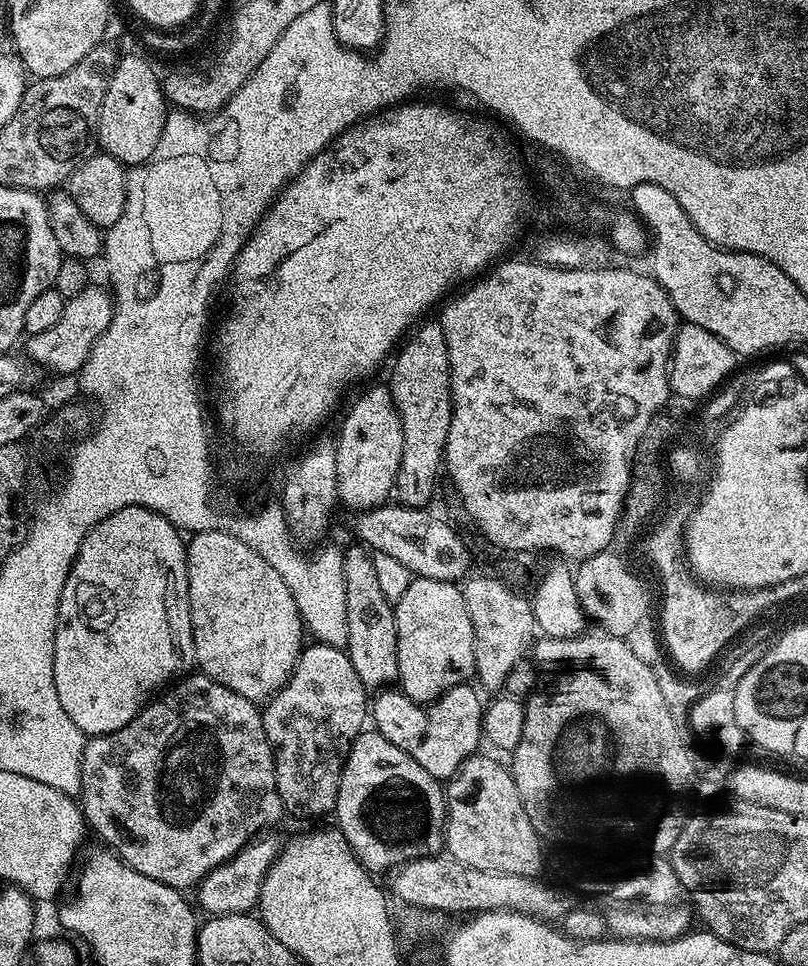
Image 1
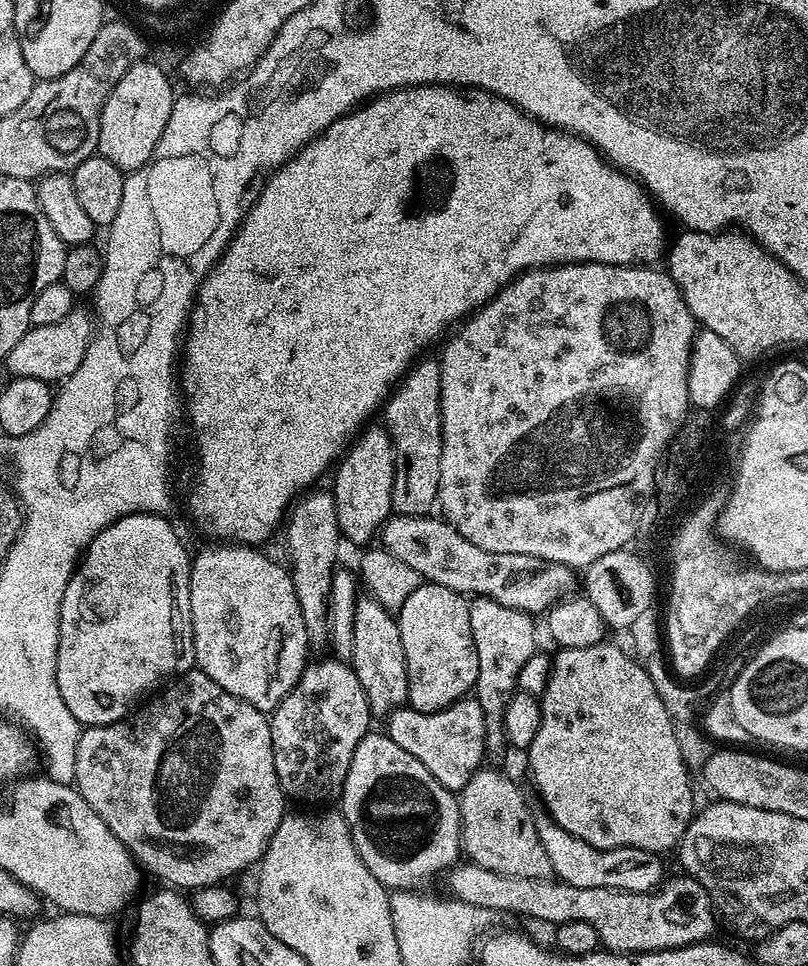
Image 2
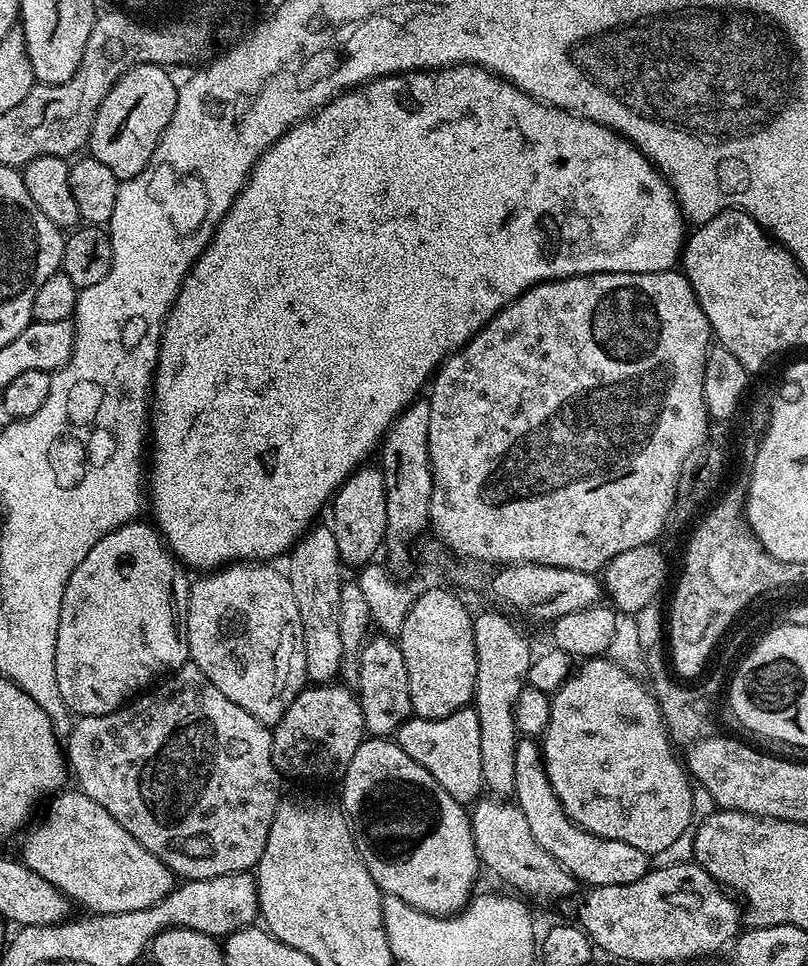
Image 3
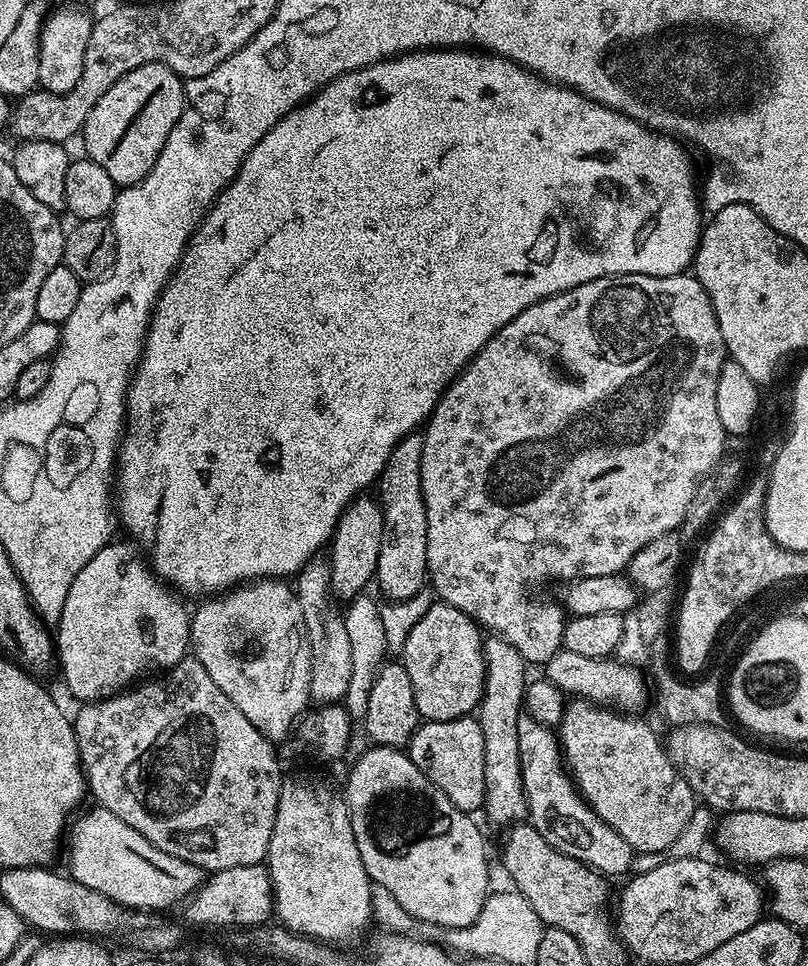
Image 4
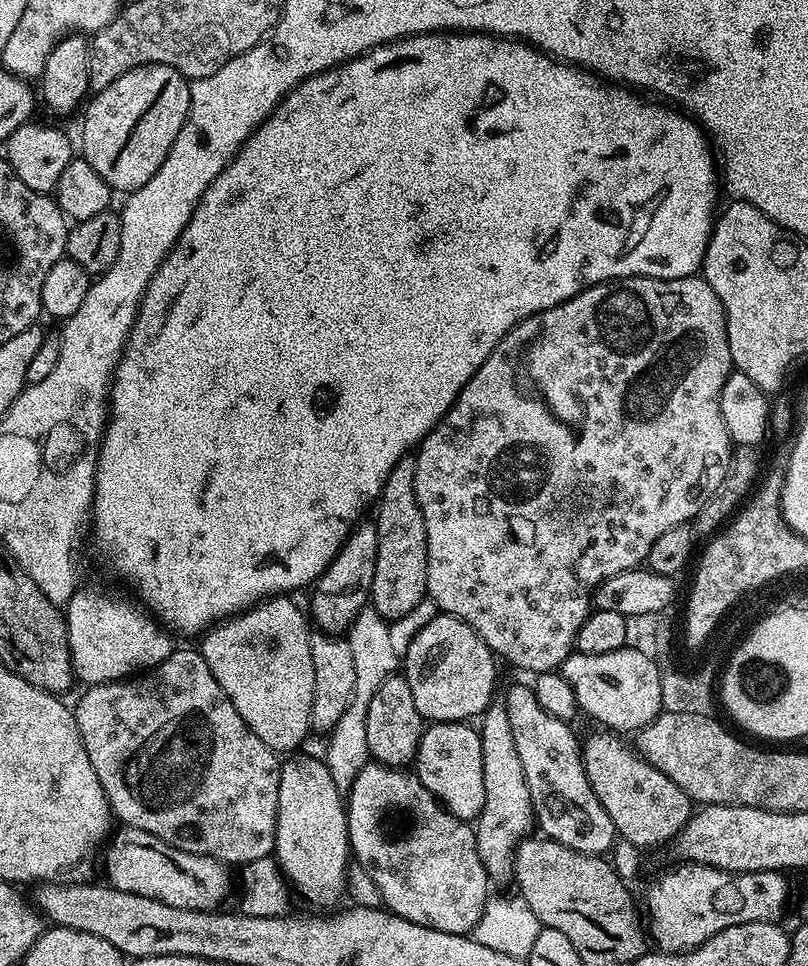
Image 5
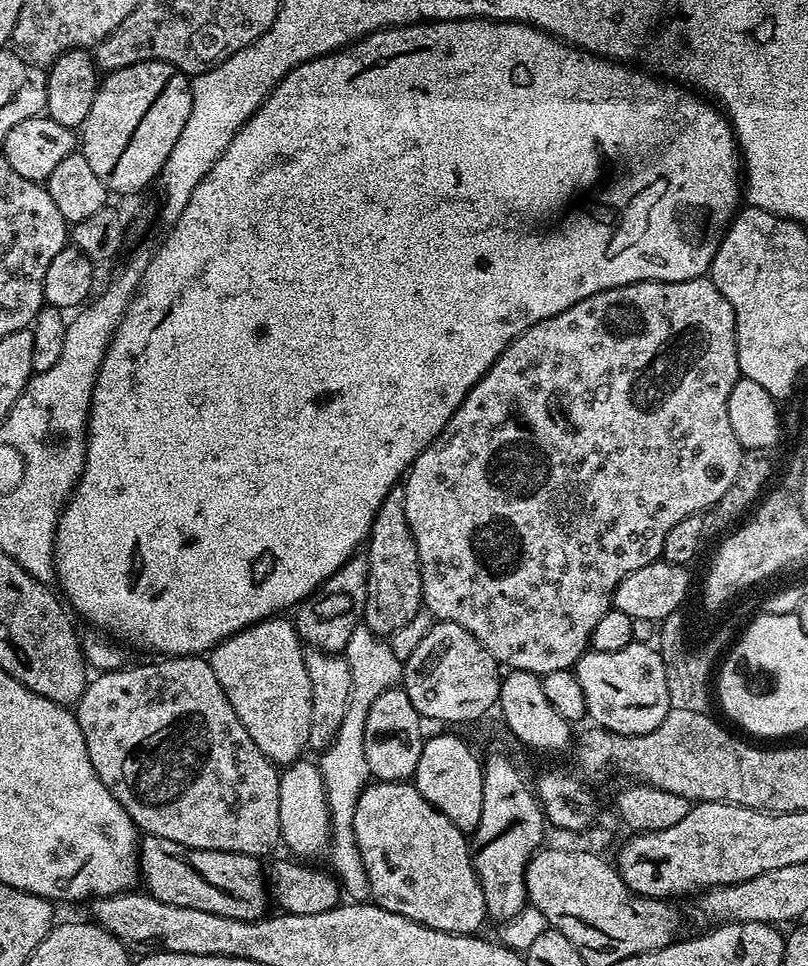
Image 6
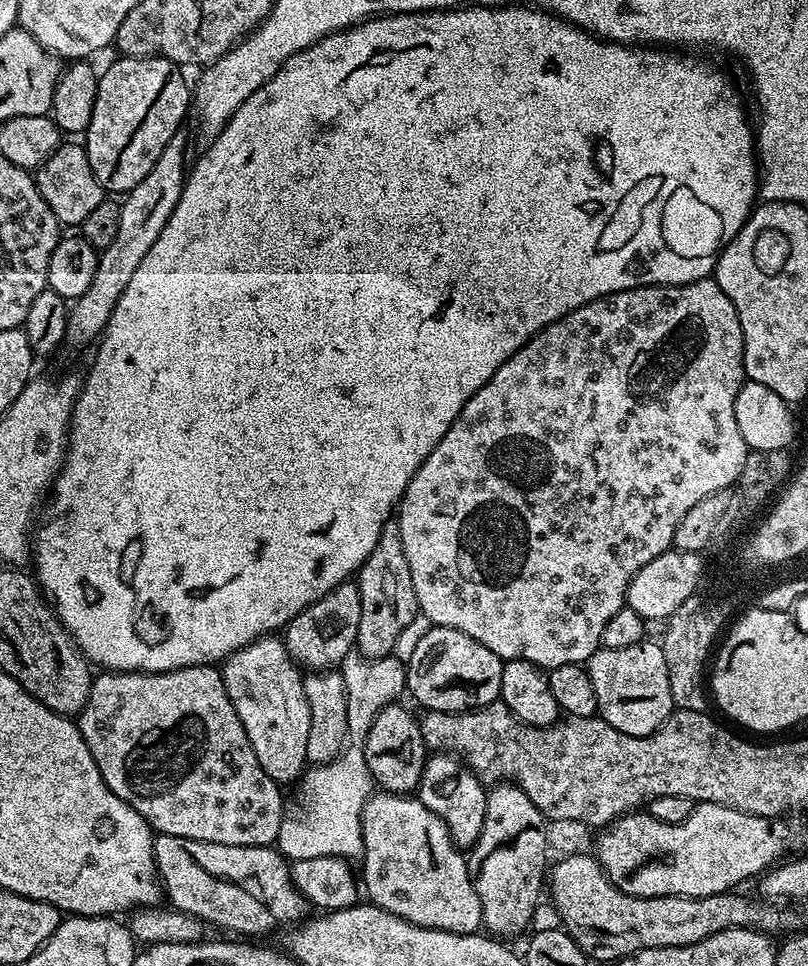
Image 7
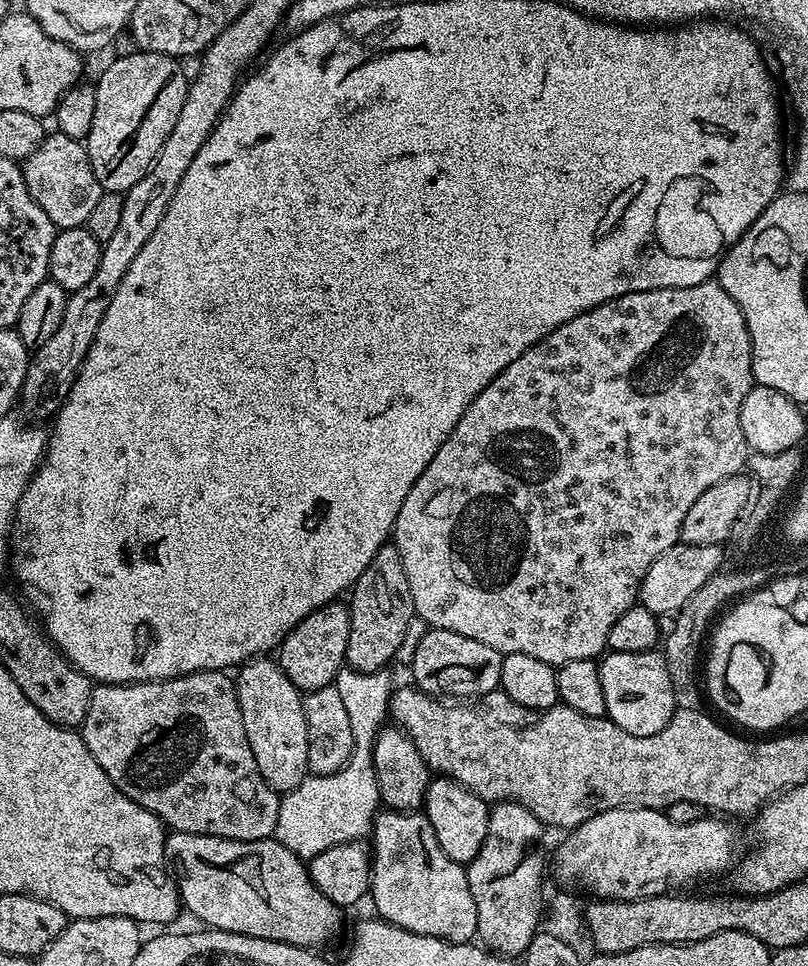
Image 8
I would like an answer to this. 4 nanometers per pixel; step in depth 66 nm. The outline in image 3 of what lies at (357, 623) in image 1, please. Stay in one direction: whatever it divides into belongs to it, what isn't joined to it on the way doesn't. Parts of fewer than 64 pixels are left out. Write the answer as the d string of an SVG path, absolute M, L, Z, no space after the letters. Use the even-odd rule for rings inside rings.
M369 635L364 641L364 648L360 651L358 667L360 667L358 695L367 735L372 738L391 737L413 715L410 678L406 678L406 662L402 658L399 643L391 636Z

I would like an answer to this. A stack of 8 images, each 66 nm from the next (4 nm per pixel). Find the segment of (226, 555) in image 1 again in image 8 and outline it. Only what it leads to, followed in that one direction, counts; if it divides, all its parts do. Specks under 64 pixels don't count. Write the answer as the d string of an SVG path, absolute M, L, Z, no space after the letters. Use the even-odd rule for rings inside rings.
M253 658L247 664L239 665L234 679L238 706L242 710L242 726L246 726L246 738L250 742L250 750L254 750L254 762L258 762L258 770L262 778L266 778L266 782L275 792L283 794L294 790L294 786L298 786L304 781L305 776L309 775L306 758L308 735L304 717L304 696L300 689L294 686L294 682L286 678L279 663L272 658Z

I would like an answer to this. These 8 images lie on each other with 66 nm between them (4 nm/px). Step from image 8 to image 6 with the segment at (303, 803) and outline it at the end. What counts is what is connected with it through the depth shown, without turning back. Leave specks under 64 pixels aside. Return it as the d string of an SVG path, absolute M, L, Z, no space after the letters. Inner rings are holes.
M359 627L350 634L350 642L346 642L342 653L344 661L350 666L350 702L346 706L346 714L342 718L342 726L338 726L338 734L334 742L319 753L318 763L322 782L326 786L328 809L332 819L330 837L330 853L332 852L331 871L334 873L343 895L352 902L364 902L372 895L368 871L362 862L362 854L358 850L358 842L354 838L354 810L358 810L358 798L362 790L370 783L370 773L366 766L366 714L370 714L370 706L374 706L378 694L386 694L386 690L397 687L404 678L404 661L394 654L391 643L383 636L376 636L366 627Z

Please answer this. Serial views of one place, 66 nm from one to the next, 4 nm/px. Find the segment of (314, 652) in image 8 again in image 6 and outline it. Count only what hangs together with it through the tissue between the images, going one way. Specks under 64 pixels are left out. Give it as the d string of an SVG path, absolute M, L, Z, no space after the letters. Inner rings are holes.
M364 554L351 556L322 587L300 601L294 612L296 633L309 648L323 652L343 653L350 634L361 627L368 593L368 557Z

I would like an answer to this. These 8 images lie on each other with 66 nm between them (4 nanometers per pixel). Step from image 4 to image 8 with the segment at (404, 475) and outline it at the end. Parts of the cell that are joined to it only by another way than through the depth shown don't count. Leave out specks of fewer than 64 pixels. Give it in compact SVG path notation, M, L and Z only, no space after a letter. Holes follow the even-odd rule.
M385 546L374 554L370 566L350 589L350 642L346 642L347 667L359 672L378 672L396 660L398 646L406 638L406 626L416 616L410 594L410 582L402 558L394 546Z

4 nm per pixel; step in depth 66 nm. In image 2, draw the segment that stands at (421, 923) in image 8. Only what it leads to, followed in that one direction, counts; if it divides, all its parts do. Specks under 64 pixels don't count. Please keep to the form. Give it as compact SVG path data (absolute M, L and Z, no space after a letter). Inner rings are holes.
M369 731L368 735L362 738L362 742L358 742L358 750L354 750L354 758L350 758L350 770L346 774L344 791L338 797L338 808L344 821L350 826L354 846L362 858L362 862L366 862L366 870L370 870L370 874L374 874L374 878L378 878L378 882L382 882L384 887L389 890L416 890L421 887L419 884L423 880L432 880L439 872L447 873L461 859L460 802L449 788L442 786L442 782L438 782L438 778L434 778L434 774L430 774L430 770L426 770L426 766L422 766L422 762L418 762L418 758L414 758L414 754L406 754L406 750L402 750L402 746L398 746L398 742L394 742L383 731L376 731Z

